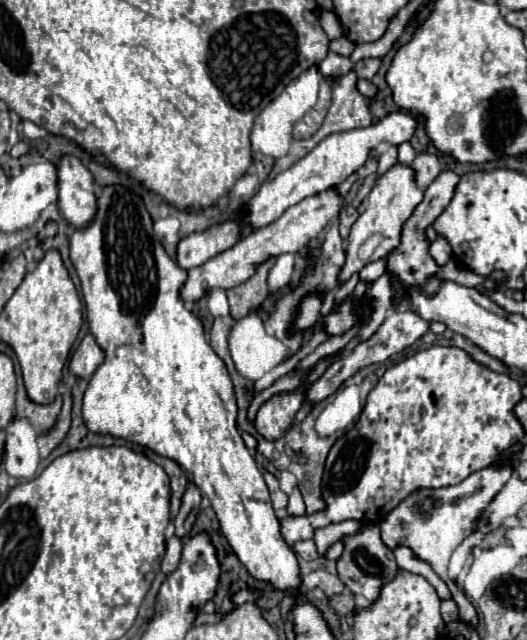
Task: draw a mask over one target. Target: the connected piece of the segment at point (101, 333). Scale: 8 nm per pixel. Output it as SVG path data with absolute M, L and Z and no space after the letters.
M121 185L103 187L97 205L99 211L93 223L71 235L71 261L81 279L89 327L97 345L105 351L105 361L93 373L83 395L83 421L95 433L123 437L177 461L193 475L199 491L209 497L223 535L247 571L279 589L297 589L301 583L297 555L281 539L263 471L249 455L235 425L237 405L227 367L207 343L199 317L187 311L179 297L187 271L181 271L161 247L153 233L153 221L137 193Z

